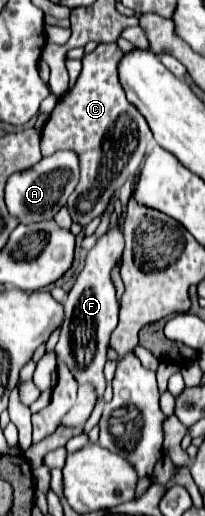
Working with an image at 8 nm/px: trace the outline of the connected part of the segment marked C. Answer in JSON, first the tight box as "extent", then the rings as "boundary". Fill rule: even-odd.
{"extent":[41,43,153,227],"boundary":[[[115,43],[97,45],[95,51],[85,55],[75,85],[55,105],[41,131],[43,157],[61,149],[71,149],[79,157],[81,177],[65,207],[69,209],[73,223],[79,223],[81,227],[99,217],[111,195],[139,171],[147,145],[153,139],[143,115],[127,101],[119,83],[117,63],[121,57],[123,51]]]}

